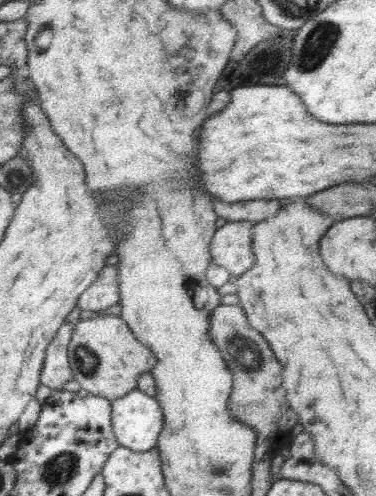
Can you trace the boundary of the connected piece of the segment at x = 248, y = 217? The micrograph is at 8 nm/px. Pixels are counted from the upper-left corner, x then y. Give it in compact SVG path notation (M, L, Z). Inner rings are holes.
M213 200L213 210L218 218L231 222L258 223L269 216L275 216L281 206L283 206L281 200L247 200L235 204L223 204L221 200Z

